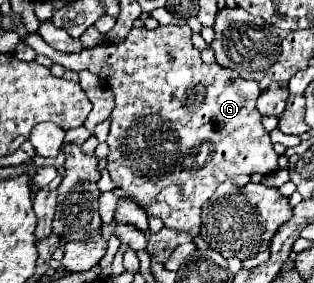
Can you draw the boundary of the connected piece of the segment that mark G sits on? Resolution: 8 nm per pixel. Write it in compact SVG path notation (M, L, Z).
M160 25L154 31L146 27L132 29L120 45L102 43L96 49L84 49L82 53L72 55L52 49L38 33L26 33L22 43L32 47L38 55L50 57L52 63L58 63L64 69L102 73L102 69L112 67L108 73L104 71L108 87L116 95L116 107L110 117L110 135L106 139L110 147L106 169L116 187L124 189L148 217L160 217L168 229L186 231L192 237L198 237L200 209L228 175L268 175L278 169L278 155L272 149L268 131L262 127L262 115L256 109L256 99L260 95L258 83L246 81L236 71L220 67L218 63L204 63L200 51L192 45L192 29L188 25Z

